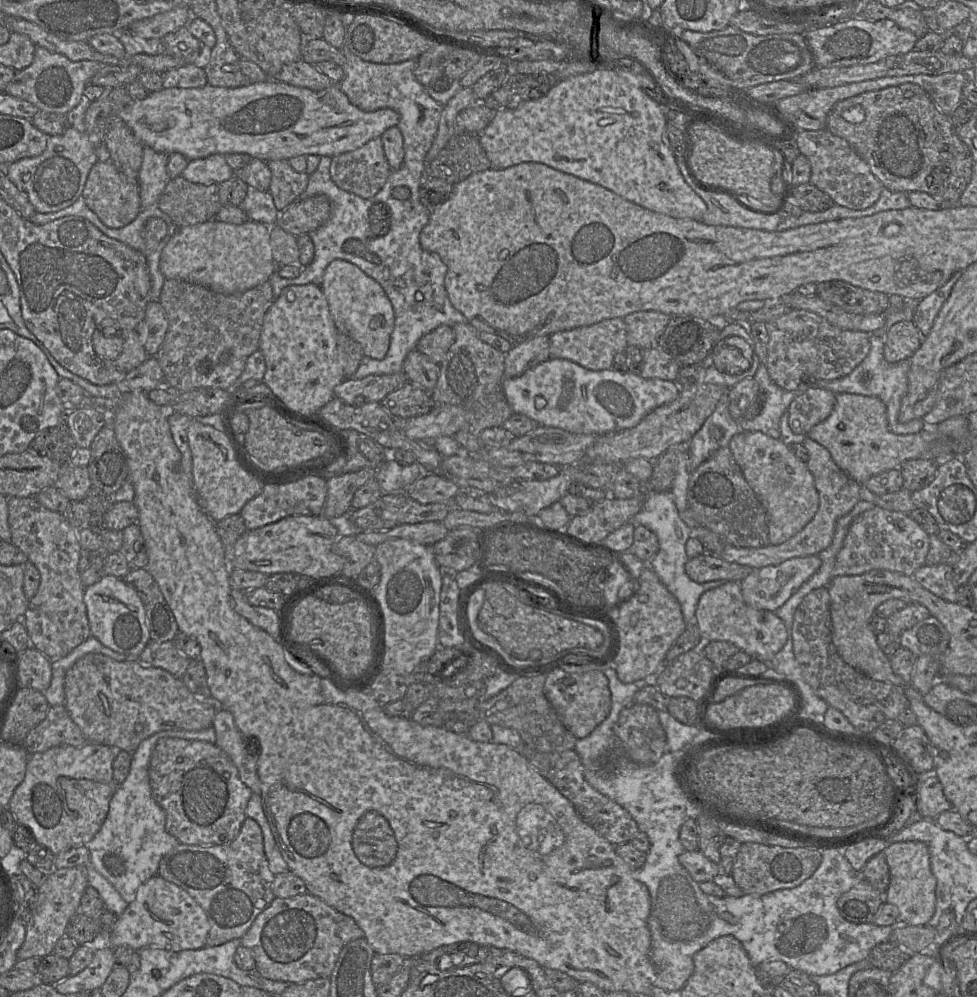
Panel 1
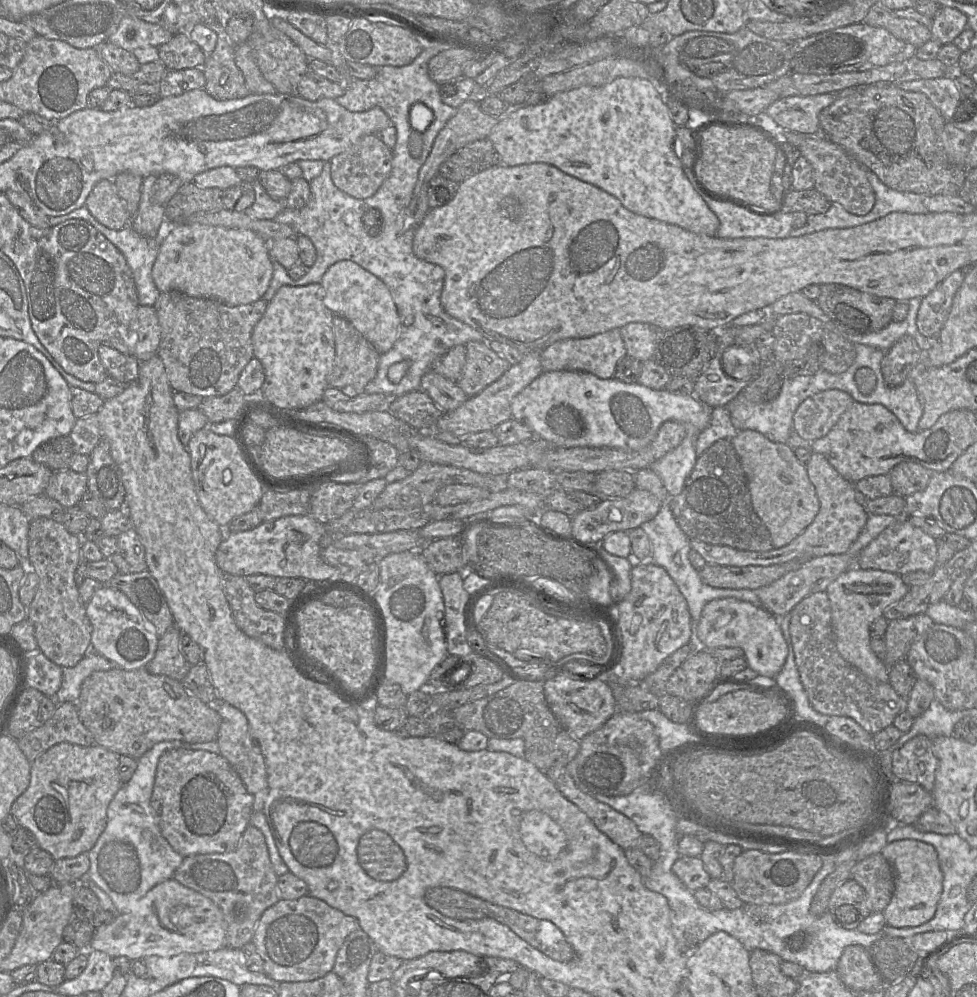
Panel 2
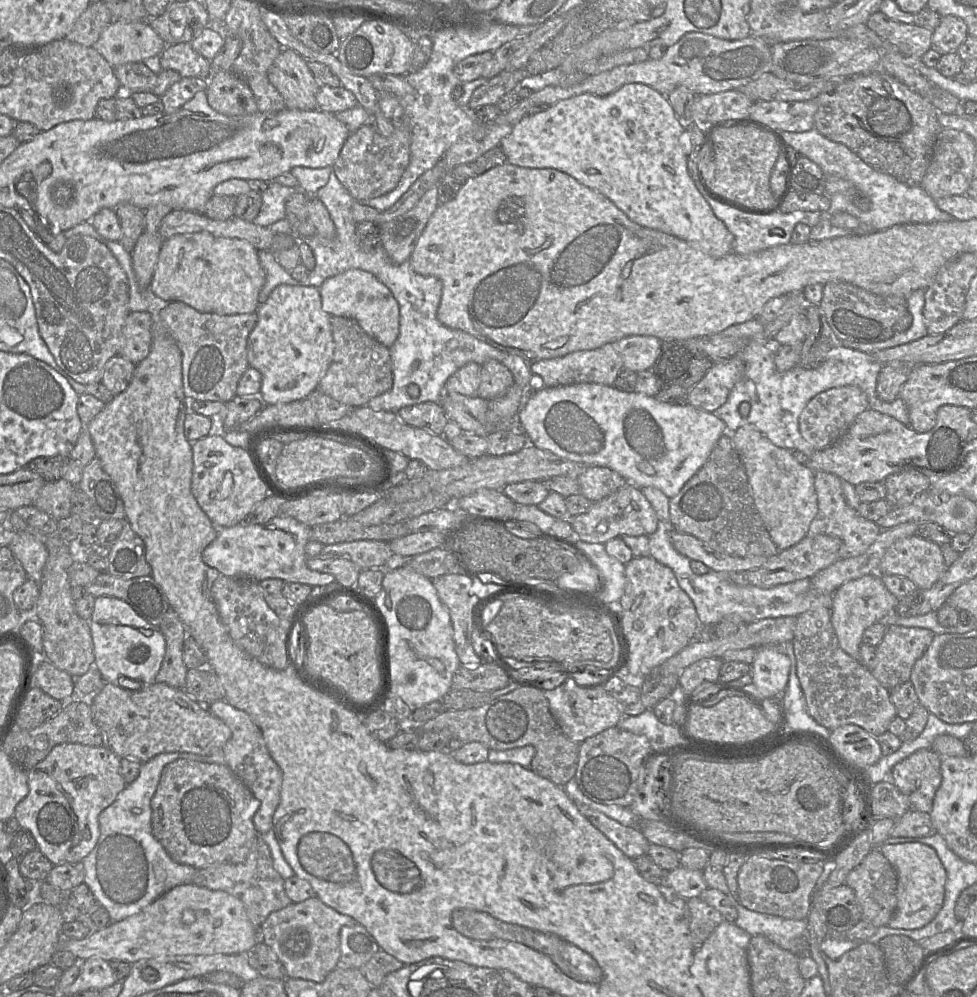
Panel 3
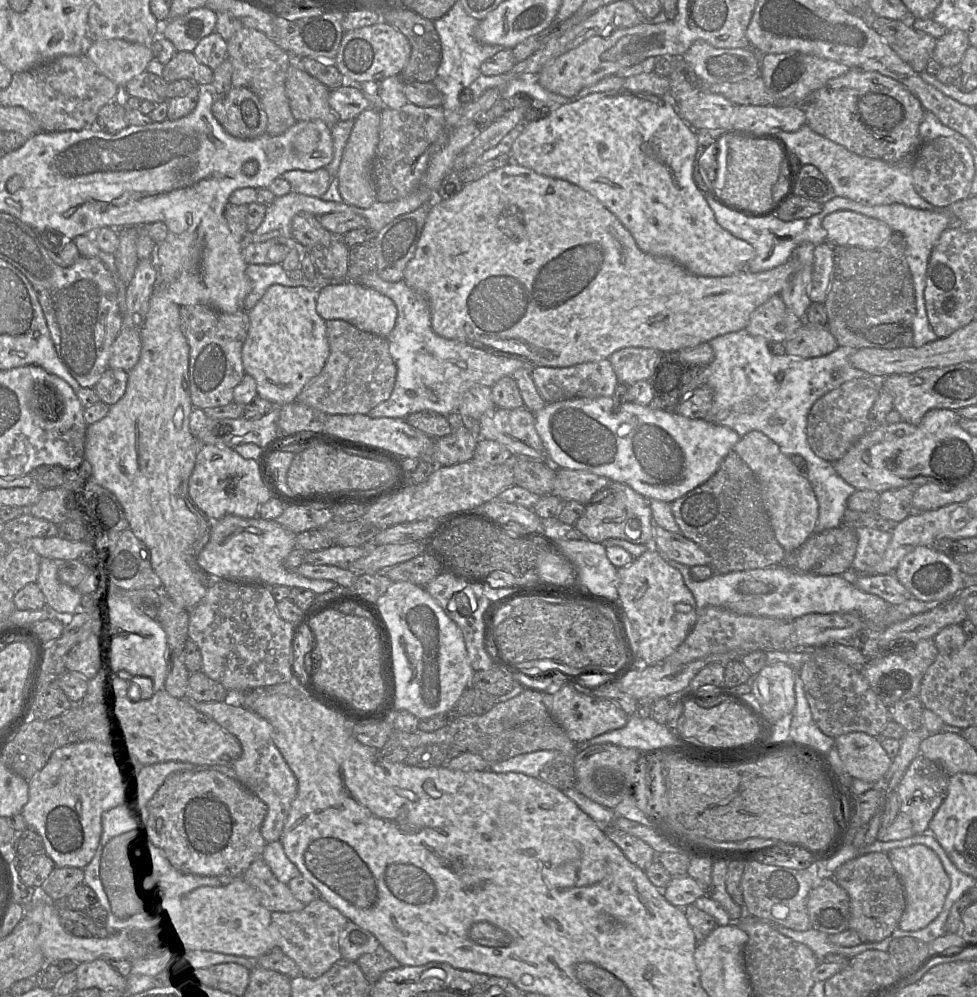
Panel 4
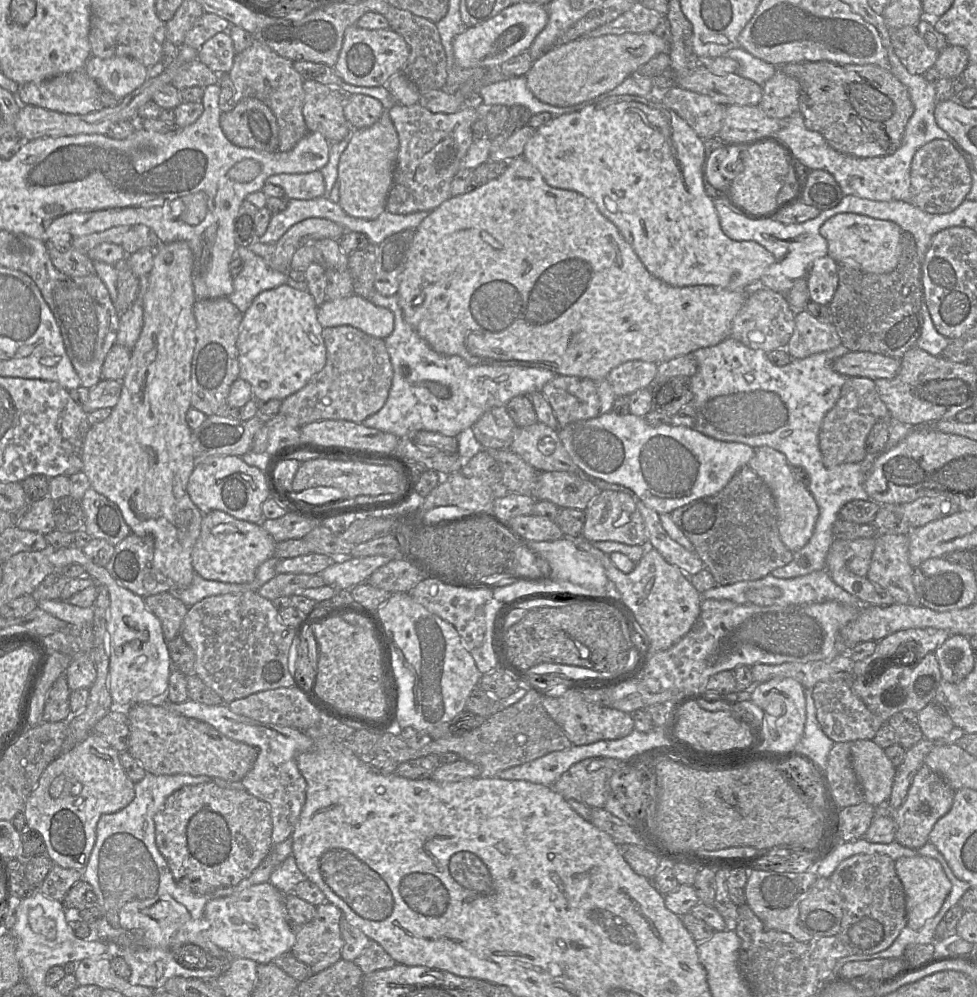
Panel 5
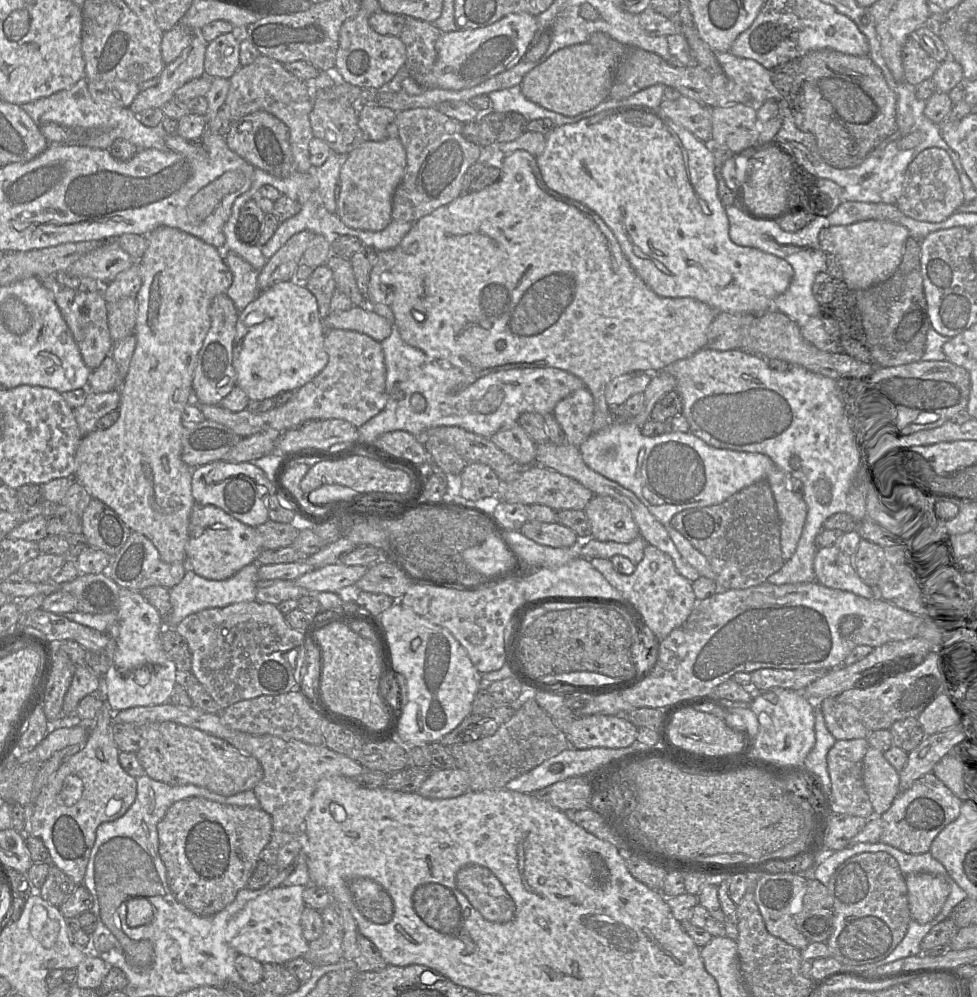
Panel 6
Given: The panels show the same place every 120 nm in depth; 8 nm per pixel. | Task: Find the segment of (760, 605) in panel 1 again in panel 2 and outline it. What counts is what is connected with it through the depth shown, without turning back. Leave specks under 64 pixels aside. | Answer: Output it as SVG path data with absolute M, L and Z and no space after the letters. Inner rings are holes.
M850 554L824 555L806 560L803 565L791 571L773 583L756 589L756 594L761 601L761 606L779 617L789 614L794 607L805 597L816 593L824 592L830 583L839 575L856 566L856 556Z

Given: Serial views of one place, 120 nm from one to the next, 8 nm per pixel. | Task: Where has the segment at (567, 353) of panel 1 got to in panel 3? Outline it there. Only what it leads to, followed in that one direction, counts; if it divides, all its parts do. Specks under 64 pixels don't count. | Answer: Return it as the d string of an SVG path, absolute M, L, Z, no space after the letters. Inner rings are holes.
M607 343L597 349L576 351L562 357L539 360L530 363L530 368L536 389L580 383L613 385L619 371L623 368L623 359L614 349L613 344Z

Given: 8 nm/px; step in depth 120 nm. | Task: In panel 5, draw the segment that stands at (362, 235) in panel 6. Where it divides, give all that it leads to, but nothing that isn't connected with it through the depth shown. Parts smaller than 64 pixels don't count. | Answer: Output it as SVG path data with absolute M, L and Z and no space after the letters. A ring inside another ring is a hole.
M385 210L377 219L366 220L352 216L342 217L347 225L351 225L350 231L359 232L367 236L370 243L379 245L387 237L407 229L416 229L430 212L420 211L411 214L392 214Z

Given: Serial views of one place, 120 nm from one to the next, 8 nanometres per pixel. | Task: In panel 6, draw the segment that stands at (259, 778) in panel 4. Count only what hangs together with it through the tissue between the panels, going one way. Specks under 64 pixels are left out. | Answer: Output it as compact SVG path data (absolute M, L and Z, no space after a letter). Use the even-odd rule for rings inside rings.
M170 702L128 708L115 712L113 723L131 723L145 725L156 722L175 722L197 728L233 745L241 752L255 757L263 768L263 777L254 787L260 808L268 813L272 820L273 831L300 833L311 809L312 797L317 783L326 777L342 776L357 778L365 769L353 759L337 753L325 745L310 745L301 741L287 741L273 735L252 735L230 728L221 720L221 713L205 713L191 706L175 706Z

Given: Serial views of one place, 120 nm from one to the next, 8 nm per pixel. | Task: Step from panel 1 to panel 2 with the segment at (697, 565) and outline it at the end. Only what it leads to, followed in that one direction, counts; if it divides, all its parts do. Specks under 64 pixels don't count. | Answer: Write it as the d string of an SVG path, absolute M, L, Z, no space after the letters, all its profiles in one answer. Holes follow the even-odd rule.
M795 558L771 566L720 566L706 564L698 575L703 584L727 589L756 590L778 580L785 574L799 569L810 558Z

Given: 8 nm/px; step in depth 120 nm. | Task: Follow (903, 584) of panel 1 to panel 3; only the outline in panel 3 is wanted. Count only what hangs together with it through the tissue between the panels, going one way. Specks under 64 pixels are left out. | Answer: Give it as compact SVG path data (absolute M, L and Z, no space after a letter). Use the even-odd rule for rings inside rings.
M878 573L865 575L842 584L832 594L831 608L831 621L839 646L853 659L858 660L863 632L869 626L879 623L882 618L894 612L898 600L887 590Z

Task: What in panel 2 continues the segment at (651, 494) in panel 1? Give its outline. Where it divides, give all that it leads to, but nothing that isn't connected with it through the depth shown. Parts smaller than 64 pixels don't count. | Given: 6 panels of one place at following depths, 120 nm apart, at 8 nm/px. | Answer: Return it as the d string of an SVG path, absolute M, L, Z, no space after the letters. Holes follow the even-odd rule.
M669 500L668 502L662 502L657 515L652 520L644 522L640 527L648 535L651 542L652 554L650 561L664 568L673 579L687 601L692 621L699 621L704 606L715 599L732 597L748 602L756 607L762 607L756 590L716 588L702 583L698 571L689 560L690 539L679 528L669 506Z

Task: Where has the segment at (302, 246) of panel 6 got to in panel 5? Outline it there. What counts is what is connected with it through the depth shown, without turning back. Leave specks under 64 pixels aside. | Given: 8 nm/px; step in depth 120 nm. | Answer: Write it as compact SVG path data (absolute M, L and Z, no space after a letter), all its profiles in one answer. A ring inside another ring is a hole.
M305 219L292 226L276 242L269 266L274 270L288 273L293 255L299 248L322 239L338 241L345 232L344 227L328 219Z

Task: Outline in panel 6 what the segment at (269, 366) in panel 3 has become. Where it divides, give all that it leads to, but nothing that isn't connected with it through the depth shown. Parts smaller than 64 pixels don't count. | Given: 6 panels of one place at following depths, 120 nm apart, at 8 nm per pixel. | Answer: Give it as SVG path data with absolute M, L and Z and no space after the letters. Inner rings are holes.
M290 280L276 283L238 315L233 343L236 385L250 401L274 399L280 393L297 391L328 363L325 334L317 300L306 288L306 282Z

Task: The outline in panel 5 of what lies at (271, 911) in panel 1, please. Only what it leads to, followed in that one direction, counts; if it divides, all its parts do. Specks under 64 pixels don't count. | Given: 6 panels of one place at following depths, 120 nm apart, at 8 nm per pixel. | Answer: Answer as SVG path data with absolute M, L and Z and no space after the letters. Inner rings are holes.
M324 902L316 906L312 921L292 924L295 944L291 953L316 974L341 958L344 945L340 932L342 911L335 905Z

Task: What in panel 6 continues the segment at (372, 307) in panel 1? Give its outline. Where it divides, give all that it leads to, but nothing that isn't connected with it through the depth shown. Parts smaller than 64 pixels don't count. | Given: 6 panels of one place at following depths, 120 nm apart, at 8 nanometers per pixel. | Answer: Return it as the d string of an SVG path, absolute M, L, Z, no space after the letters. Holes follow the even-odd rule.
M354 306L347 311L330 313L323 319L323 323L326 330L352 330L379 343L392 332L388 320L371 311L369 306Z

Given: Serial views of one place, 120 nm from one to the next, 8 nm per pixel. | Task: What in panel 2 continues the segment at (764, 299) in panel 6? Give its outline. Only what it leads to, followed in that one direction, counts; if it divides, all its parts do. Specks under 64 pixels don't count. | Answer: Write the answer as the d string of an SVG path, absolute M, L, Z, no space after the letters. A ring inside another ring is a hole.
M618 77L612 82L599 87L582 86L569 91L557 93L552 97L549 97L542 104L531 106L509 106L519 108L512 108L509 113L500 117L498 123L491 130L487 138L492 142L495 150L498 152L501 161L500 164L516 166L538 162L548 163L583 182L594 185L615 196L627 209L636 214L677 225L696 234L716 236L720 225L719 219L700 195L701 191L696 190L687 178L681 159L674 151L676 126L670 117L667 105L663 101L663 93L666 93L666 91L662 86L661 88L655 87L649 80L636 77Z

